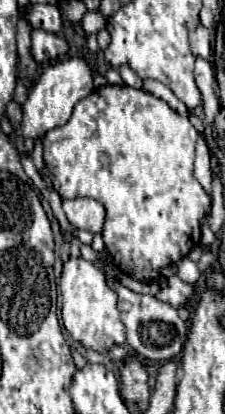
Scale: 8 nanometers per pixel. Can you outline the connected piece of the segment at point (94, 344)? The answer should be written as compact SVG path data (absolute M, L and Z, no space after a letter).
M70 257L62 269L60 293L62 293L62 323L74 341L98 353L106 353L108 349L126 343L126 331L120 321L120 313L116 309L116 293L108 287L108 277L94 263L82 257L78 259Z

